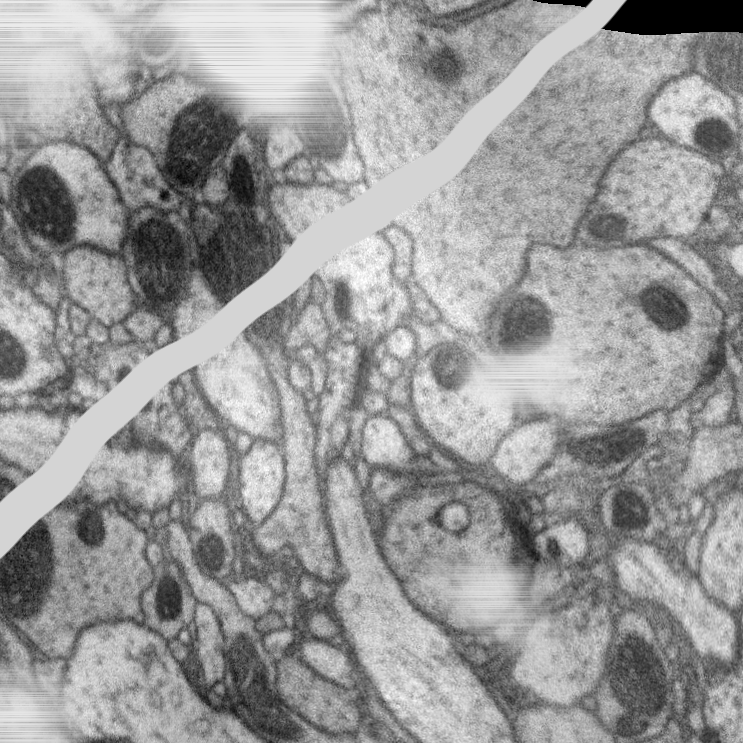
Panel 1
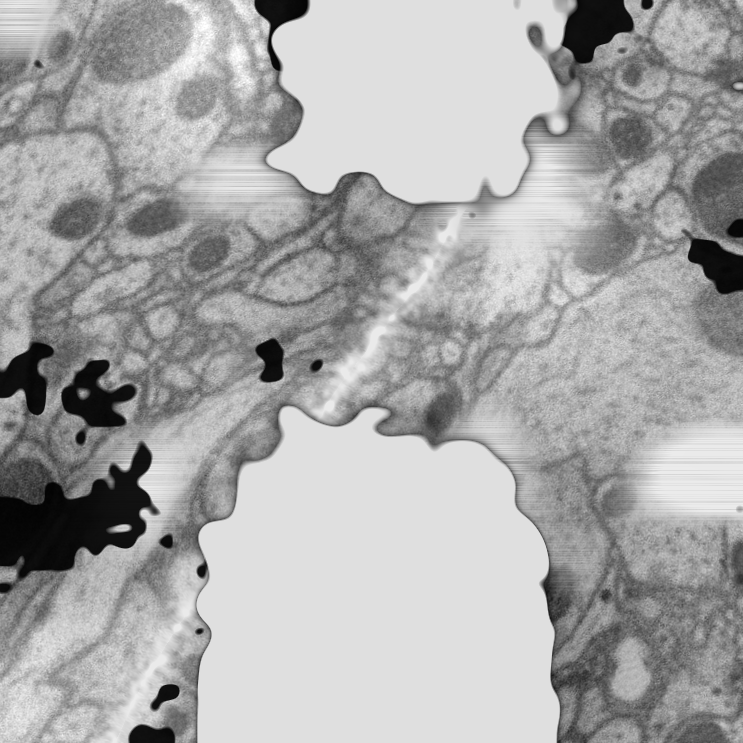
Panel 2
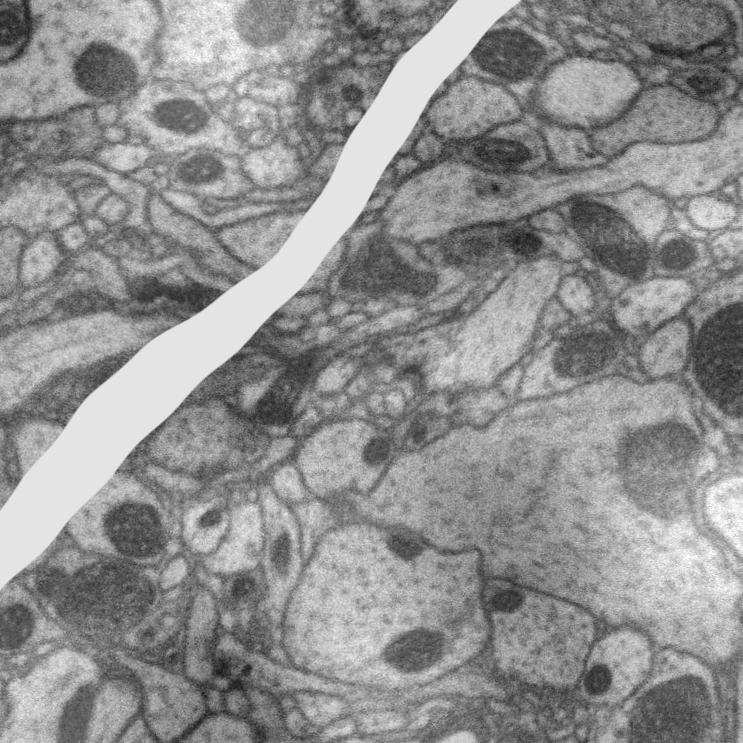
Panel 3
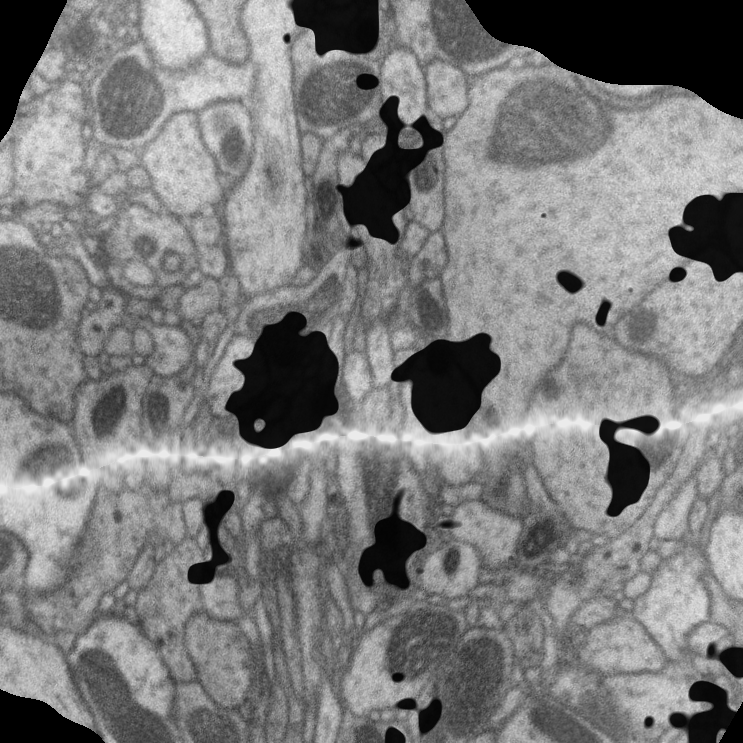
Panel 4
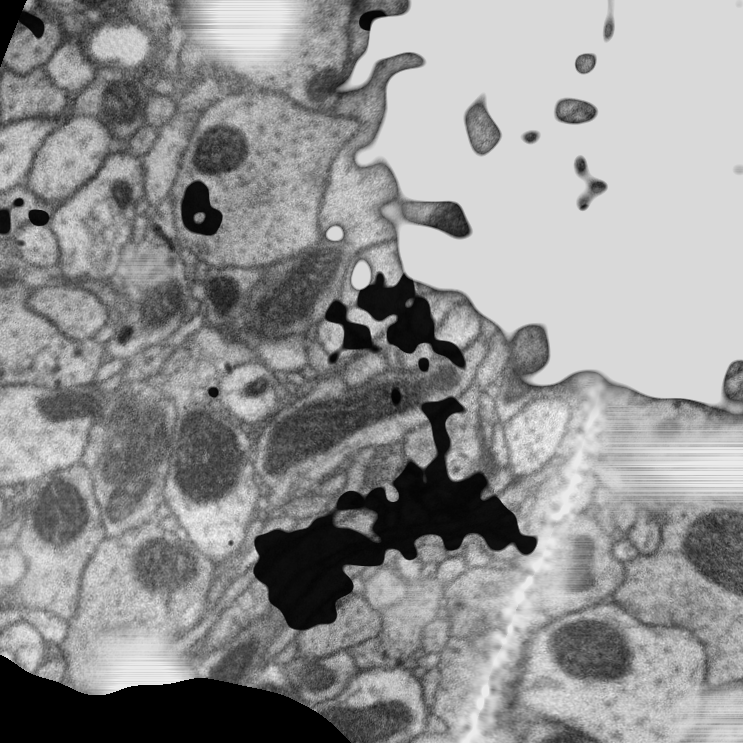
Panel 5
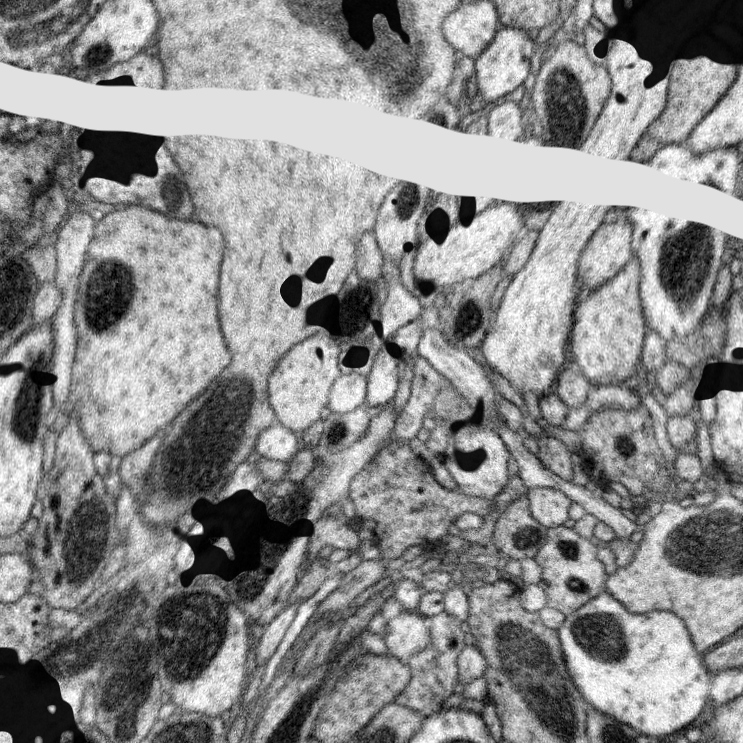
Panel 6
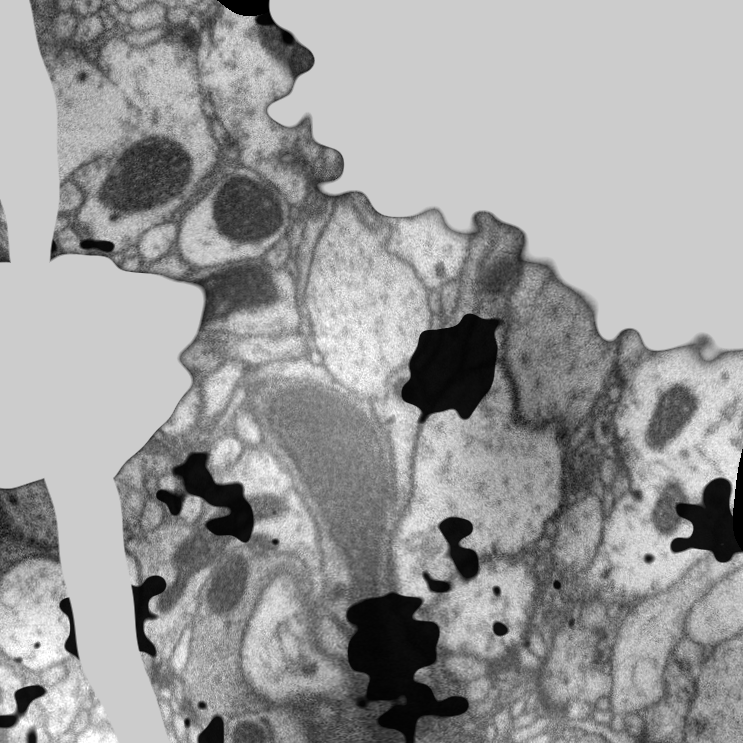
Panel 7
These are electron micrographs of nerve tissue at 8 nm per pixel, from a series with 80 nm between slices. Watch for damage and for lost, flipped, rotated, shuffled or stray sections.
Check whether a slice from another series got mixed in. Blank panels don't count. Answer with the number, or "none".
7

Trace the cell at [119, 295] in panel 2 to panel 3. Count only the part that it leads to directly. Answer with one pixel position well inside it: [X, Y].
[123, 157]

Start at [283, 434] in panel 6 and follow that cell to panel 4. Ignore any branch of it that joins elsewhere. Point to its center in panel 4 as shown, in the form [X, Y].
[455, 466]

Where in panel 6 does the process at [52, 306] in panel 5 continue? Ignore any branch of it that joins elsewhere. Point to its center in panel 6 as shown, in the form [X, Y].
[5, 579]

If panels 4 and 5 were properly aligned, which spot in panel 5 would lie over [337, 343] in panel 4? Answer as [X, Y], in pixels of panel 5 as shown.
[484, 335]

